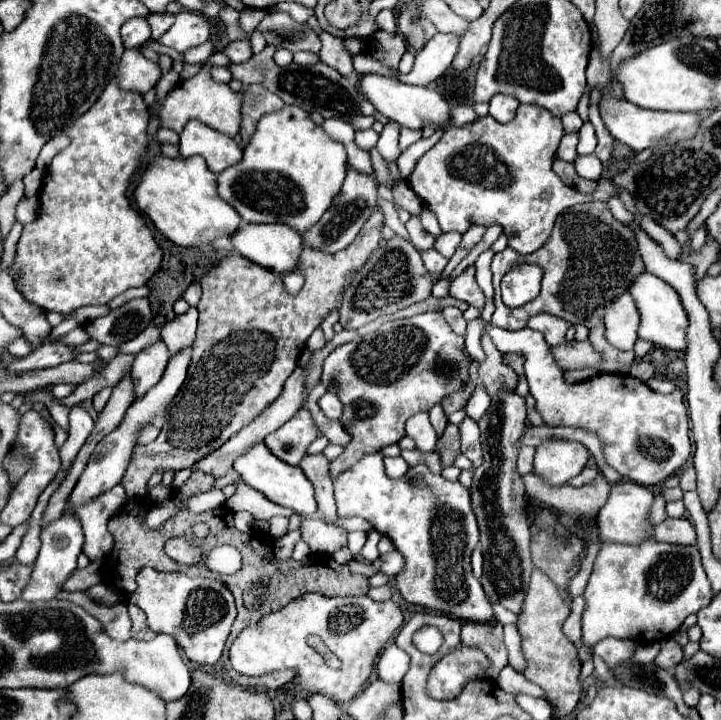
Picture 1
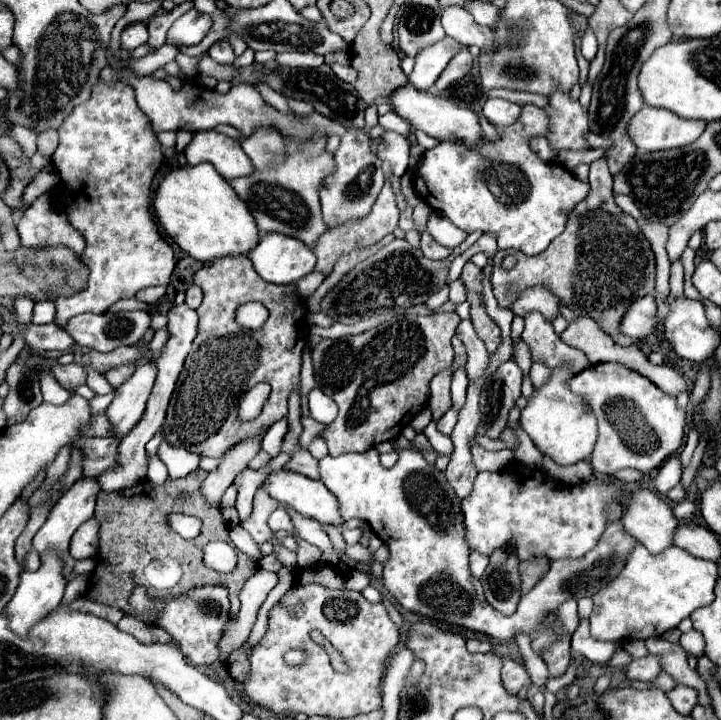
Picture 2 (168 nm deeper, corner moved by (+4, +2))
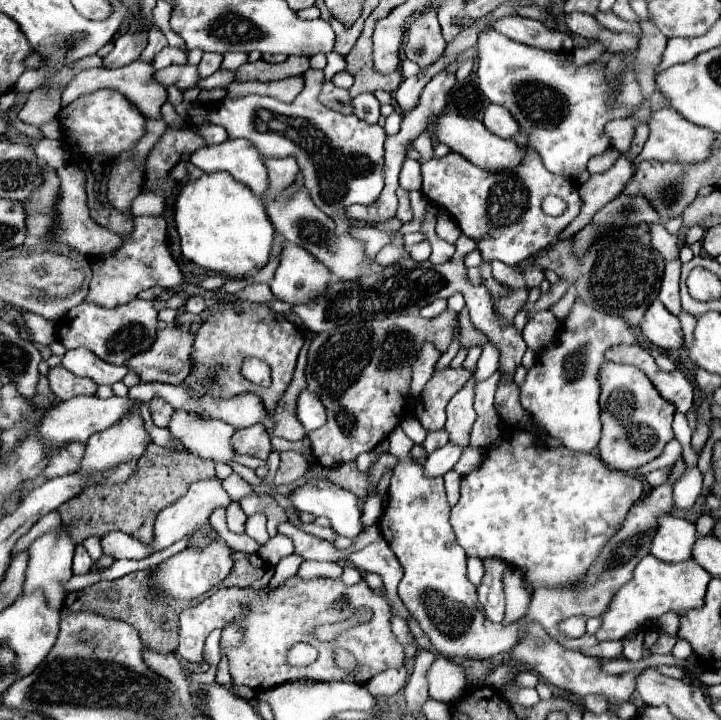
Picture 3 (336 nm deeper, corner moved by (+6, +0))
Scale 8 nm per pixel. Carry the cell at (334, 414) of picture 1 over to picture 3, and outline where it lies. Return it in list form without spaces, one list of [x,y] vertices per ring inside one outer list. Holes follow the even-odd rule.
[[[304,390],[300,394],[300,398],[298,398],[298,420],[302,422],[302,426],[308,432],[326,424],[326,408],[320,402],[320,398],[316,398],[316,394],[312,394],[308,390]]]

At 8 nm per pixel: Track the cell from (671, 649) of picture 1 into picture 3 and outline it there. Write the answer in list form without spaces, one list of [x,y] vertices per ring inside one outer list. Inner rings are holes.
[[[532,624],[528,628],[528,636],[524,640],[520,640],[512,652],[510,652],[510,660],[500,664],[486,680],[488,686],[494,686],[494,688],[500,688],[500,684],[504,680],[510,680],[514,674],[516,674],[516,668],[518,666],[528,666],[532,668],[534,672],[538,672],[546,682],[558,686],[558,688],[564,688],[568,692],[574,692],[574,694],[580,694],[580,696],[586,696],[586,694],[602,694],[606,696],[608,702],[628,702],[630,696],[634,694],[636,690],[636,678],[640,676],[642,670],[630,670],[626,674],[620,674],[620,676],[610,676],[610,674],[604,674],[600,672],[600,662],[596,658],[590,658],[590,656],[584,656],[580,652],[570,652],[566,650],[564,646],[560,646],[556,640],[552,640],[538,624]]]

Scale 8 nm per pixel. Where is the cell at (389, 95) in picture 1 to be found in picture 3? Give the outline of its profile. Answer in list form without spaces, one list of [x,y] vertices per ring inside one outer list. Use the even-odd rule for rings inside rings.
[[[444,112],[436,122],[434,122],[434,130],[432,130],[432,136],[436,142],[440,144],[446,144],[452,152],[458,152],[462,154],[466,160],[470,160],[472,164],[488,170],[488,172],[498,172],[498,170],[504,170],[504,168],[512,168],[512,166],[518,166],[526,148],[514,144],[512,140],[504,140],[492,132],[486,130],[486,126],[476,120],[476,118],[466,118],[458,112]]]

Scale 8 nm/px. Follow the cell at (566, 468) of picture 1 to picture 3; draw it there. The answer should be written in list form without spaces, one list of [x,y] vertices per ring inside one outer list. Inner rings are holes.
[[[576,300],[570,316],[564,322],[564,328],[558,334],[558,342],[550,350],[542,352],[536,358],[536,364],[532,366],[532,370],[526,374],[526,380],[520,392],[520,404],[524,406],[524,410],[528,410],[528,414],[532,416],[532,422],[542,432],[560,440],[564,448],[574,450],[574,452],[592,452],[598,446],[600,428],[602,428],[600,426],[600,406],[598,406],[600,384],[598,384],[596,374],[598,374],[598,368],[606,362],[604,350],[614,344],[634,344],[634,342],[636,342],[636,330],[628,328],[622,318],[604,314]]]

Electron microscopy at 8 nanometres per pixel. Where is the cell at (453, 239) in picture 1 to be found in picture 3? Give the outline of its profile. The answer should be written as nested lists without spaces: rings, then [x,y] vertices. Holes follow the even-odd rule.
[[[440,212],[436,216],[436,234],[438,234],[438,238],[454,244],[458,240],[458,236],[460,236],[460,228],[452,220],[452,216],[448,216],[446,212]]]

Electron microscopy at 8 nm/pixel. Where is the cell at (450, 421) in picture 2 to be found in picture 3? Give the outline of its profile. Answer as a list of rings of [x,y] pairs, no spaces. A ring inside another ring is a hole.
[[[442,428],[442,430],[434,430],[434,432],[428,432],[426,440],[424,440],[424,448],[426,452],[434,452],[436,448],[442,448],[444,444],[448,444],[448,432]]]

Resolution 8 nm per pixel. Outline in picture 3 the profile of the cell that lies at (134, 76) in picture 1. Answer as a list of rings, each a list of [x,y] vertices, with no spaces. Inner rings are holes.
[[[166,46],[160,54],[156,54],[156,58],[152,60],[152,66],[154,70],[162,70],[162,68],[168,68],[172,64],[186,64],[186,52],[178,50],[178,48],[170,48]]]

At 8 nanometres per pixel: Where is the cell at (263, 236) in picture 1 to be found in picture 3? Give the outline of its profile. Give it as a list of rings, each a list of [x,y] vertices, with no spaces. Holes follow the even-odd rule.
[[[284,246],[270,288],[274,296],[284,302],[306,304],[318,298],[330,280],[330,270],[318,258],[308,254],[308,250]]]

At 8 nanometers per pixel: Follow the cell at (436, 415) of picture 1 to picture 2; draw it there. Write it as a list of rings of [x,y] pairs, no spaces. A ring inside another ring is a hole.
[[[452,366],[438,372],[432,380],[430,386],[430,400],[428,400],[428,408],[432,410],[432,418],[438,420],[448,408],[450,408],[450,380],[452,380]]]

